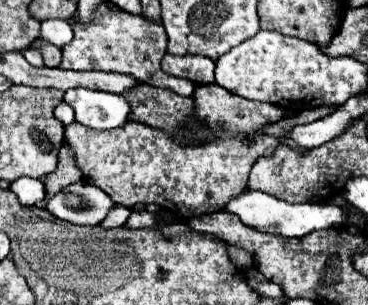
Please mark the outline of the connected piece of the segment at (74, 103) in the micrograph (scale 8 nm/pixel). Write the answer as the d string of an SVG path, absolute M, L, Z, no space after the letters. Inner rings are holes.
M69 88L63 96L75 110L75 120L93 130L113 130L129 120L131 104L121 94L89 90L89 88Z

